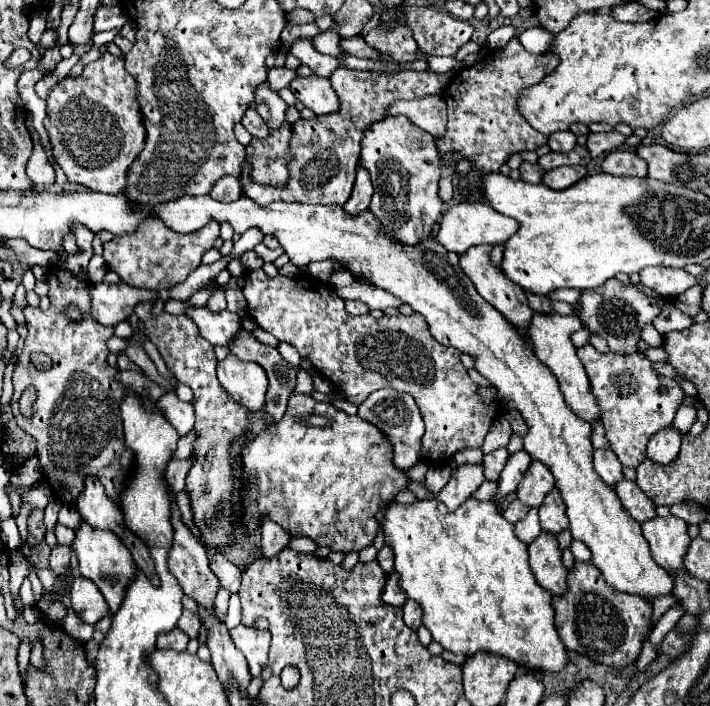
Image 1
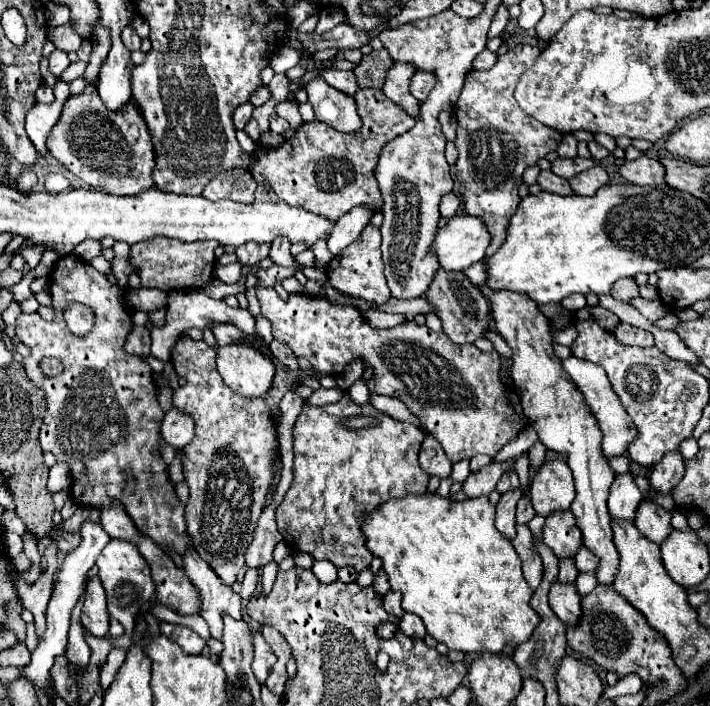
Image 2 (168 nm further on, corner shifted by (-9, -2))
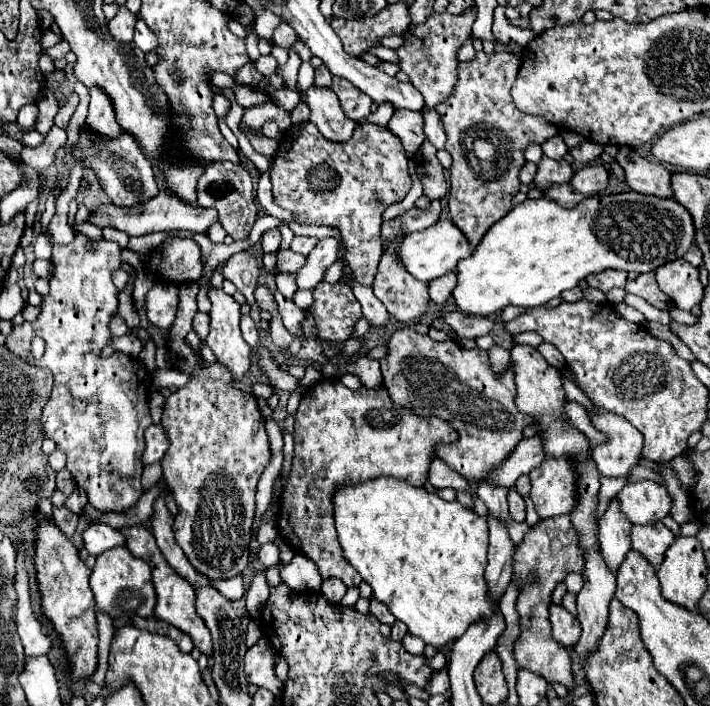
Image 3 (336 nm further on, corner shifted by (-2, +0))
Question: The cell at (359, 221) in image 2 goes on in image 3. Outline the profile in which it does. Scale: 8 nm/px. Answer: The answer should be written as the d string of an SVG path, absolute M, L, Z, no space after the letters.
M327 237L321 239L319 245L307 255L303 267L295 273L297 289L315 289L321 281L325 271L337 261L337 239Z

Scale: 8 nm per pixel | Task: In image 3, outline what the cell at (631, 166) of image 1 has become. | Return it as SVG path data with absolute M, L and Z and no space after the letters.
M621 147L615 159L625 169L627 185L633 191L643 195L655 195L655 197L673 197L671 173L663 165L643 159L641 155L633 153L633 149L629 147Z

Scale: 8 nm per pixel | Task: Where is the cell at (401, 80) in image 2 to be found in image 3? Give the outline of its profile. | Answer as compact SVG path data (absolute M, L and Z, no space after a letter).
M399 109L397 113L393 113L387 129L401 139L407 157L413 157L417 153L417 149L421 147L421 143L425 141L421 111Z

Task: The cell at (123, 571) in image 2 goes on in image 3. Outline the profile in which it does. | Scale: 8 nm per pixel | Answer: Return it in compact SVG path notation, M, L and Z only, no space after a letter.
M115 547L97 557L91 575L91 591L97 601L97 609L109 613L113 619L117 617L153 617L155 609L155 587L151 581L151 567L129 553L127 547Z

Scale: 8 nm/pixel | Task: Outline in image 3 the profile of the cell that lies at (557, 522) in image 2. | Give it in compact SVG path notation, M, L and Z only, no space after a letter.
M569 515L539 521L535 527L531 527L525 533L525 541L521 541L521 545L515 545L511 581L519 589L515 609L519 613L519 627L521 627L521 633L513 645L515 661L519 667L545 677L549 683L559 681L565 687L573 685L571 659L565 647L551 637L549 599L557 583L561 583L569 573L583 573L583 567L585 567L585 557L581 553L577 531L573 529Z

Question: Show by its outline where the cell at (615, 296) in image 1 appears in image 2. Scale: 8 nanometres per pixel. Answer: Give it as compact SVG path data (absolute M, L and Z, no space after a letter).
M630 277L618 279L618 281L614 283L610 295L612 295L614 299L618 299L618 301L628 303L628 301L632 301L634 297L638 297L638 285L636 285L636 281L630 279Z

